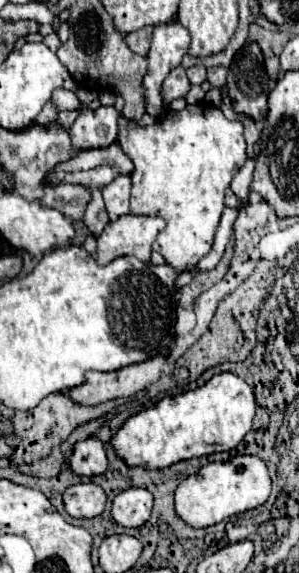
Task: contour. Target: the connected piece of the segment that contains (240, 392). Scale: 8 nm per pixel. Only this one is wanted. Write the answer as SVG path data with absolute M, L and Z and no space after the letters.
M214 374L204 386L184 394L166 396L150 408L124 420L110 444L120 460L128 466L144 466L146 470L166 468L182 460L226 452L236 448L252 428L254 418L254 392L236 374Z

